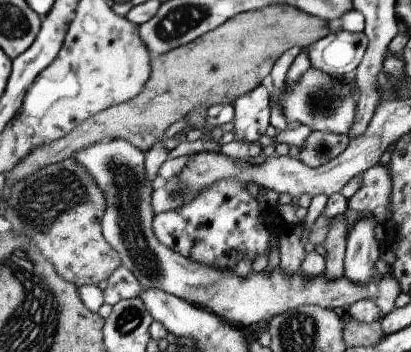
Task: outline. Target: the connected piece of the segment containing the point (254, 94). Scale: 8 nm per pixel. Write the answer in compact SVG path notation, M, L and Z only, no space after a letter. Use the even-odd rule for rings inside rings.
M261 84L238 96L232 103L234 140L243 143L259 141L269 125L270 106L269 96Z

